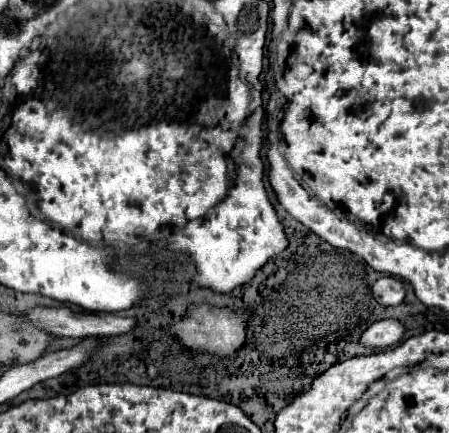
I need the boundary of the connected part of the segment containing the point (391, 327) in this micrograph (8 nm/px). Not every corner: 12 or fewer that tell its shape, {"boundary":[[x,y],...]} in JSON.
{"boundary":[[382,319],[362,337],[366,347],[386,349],[406,335],[398,319]]}

